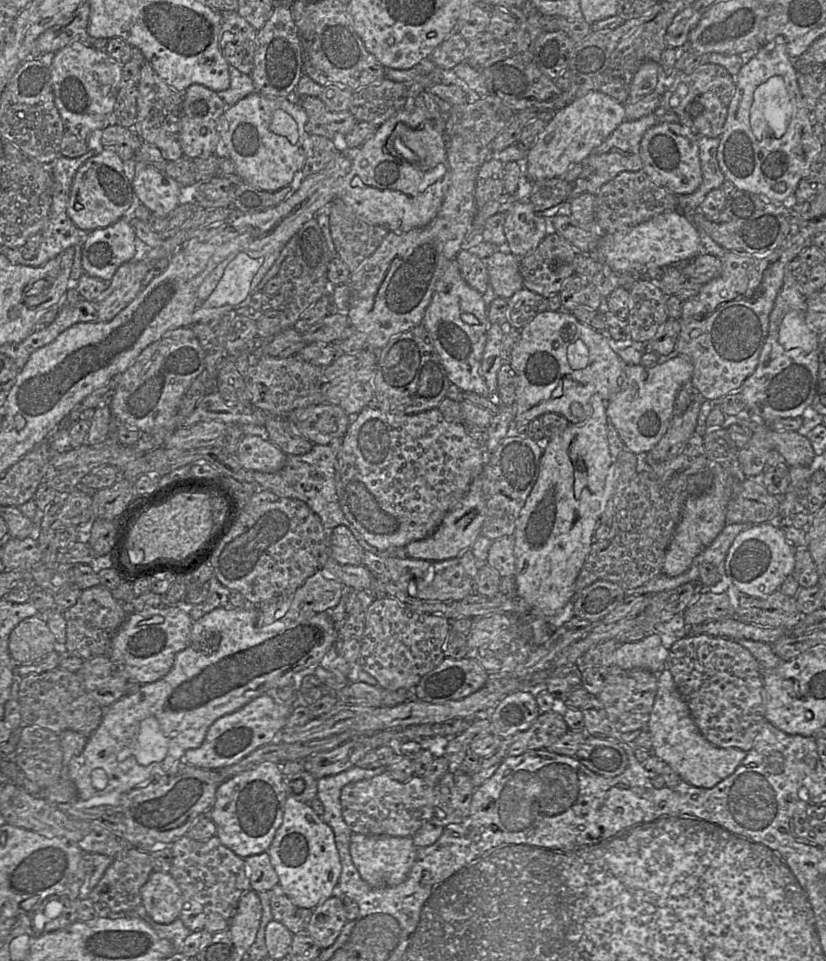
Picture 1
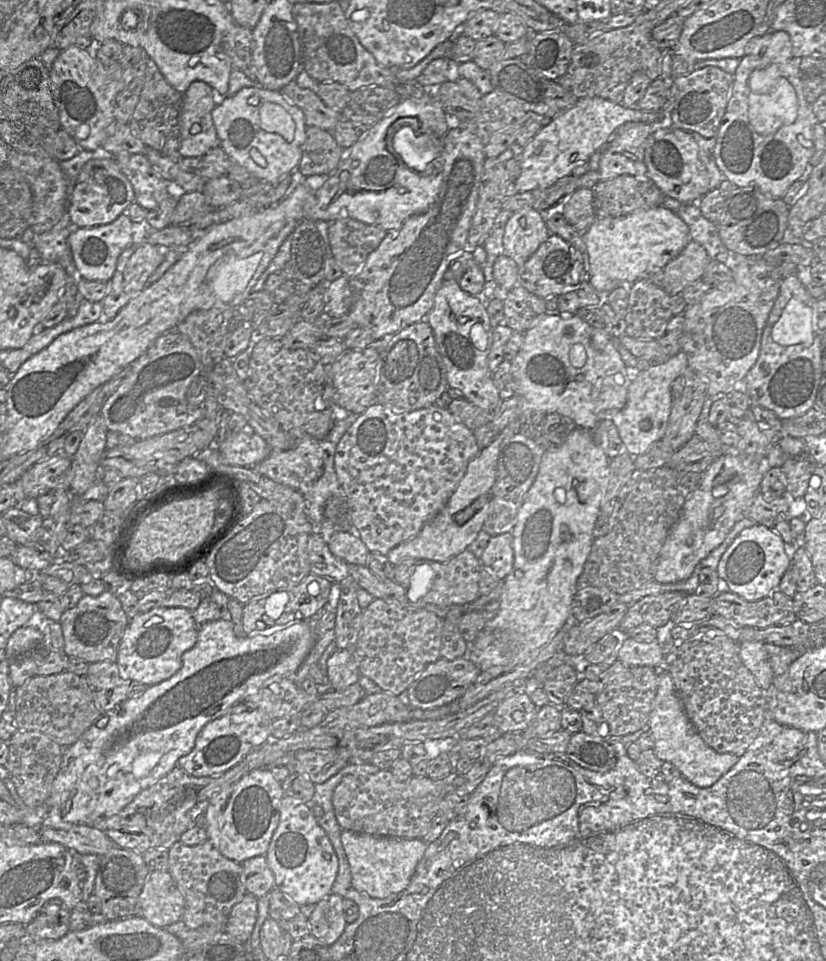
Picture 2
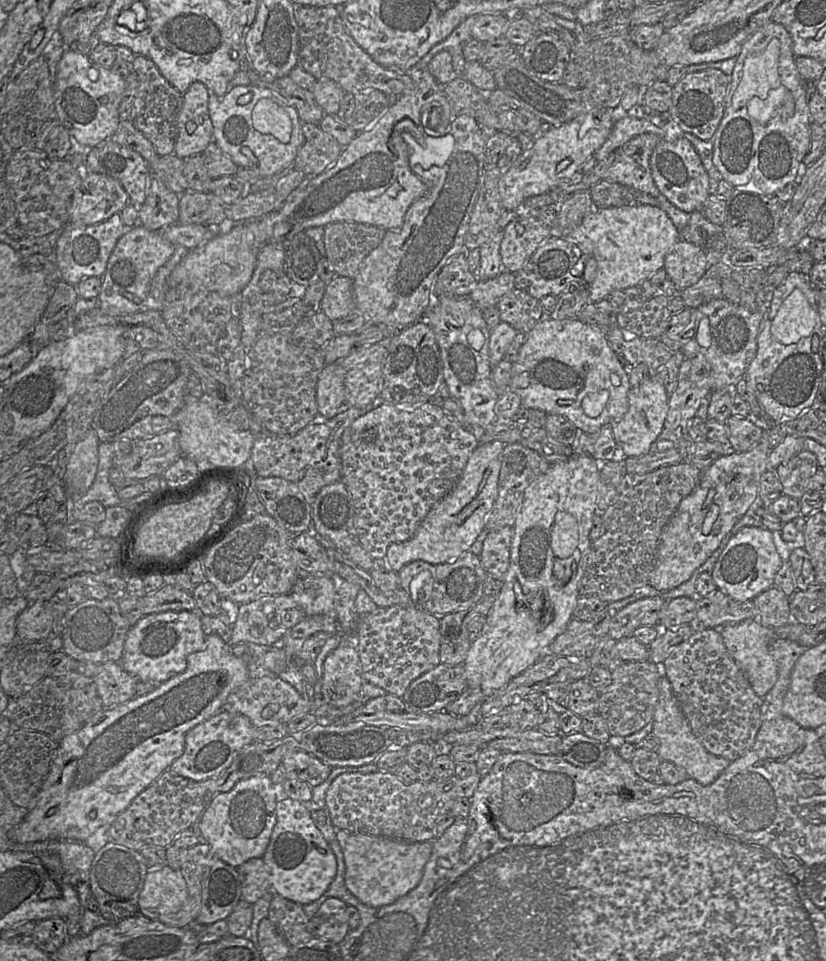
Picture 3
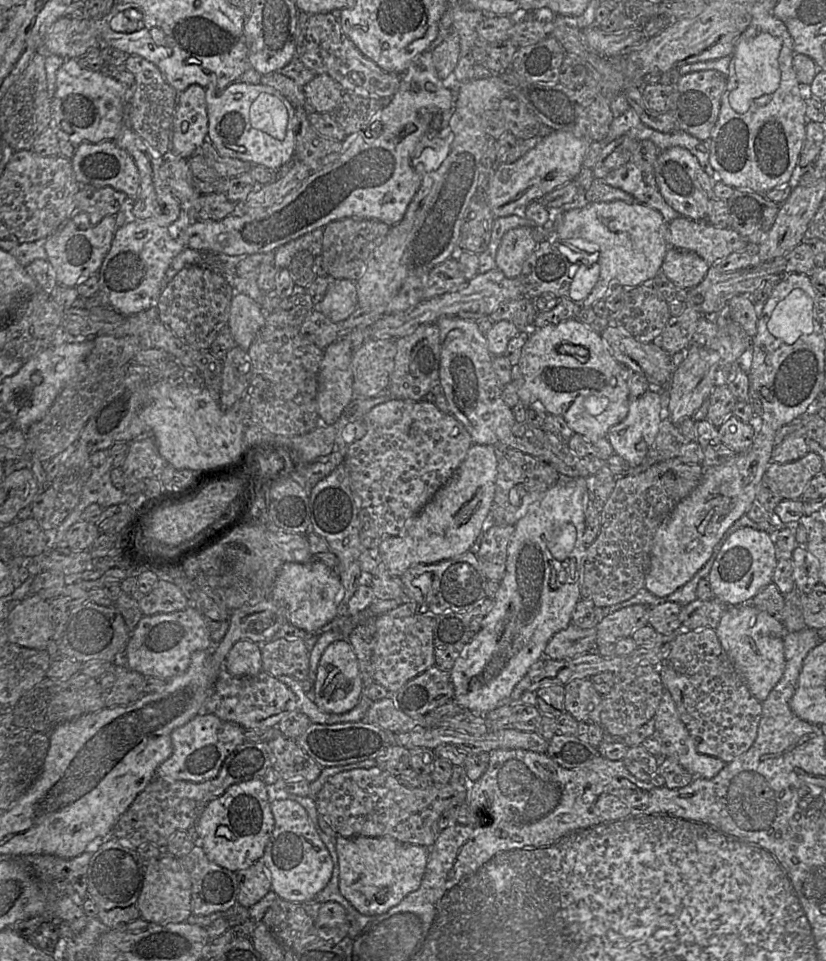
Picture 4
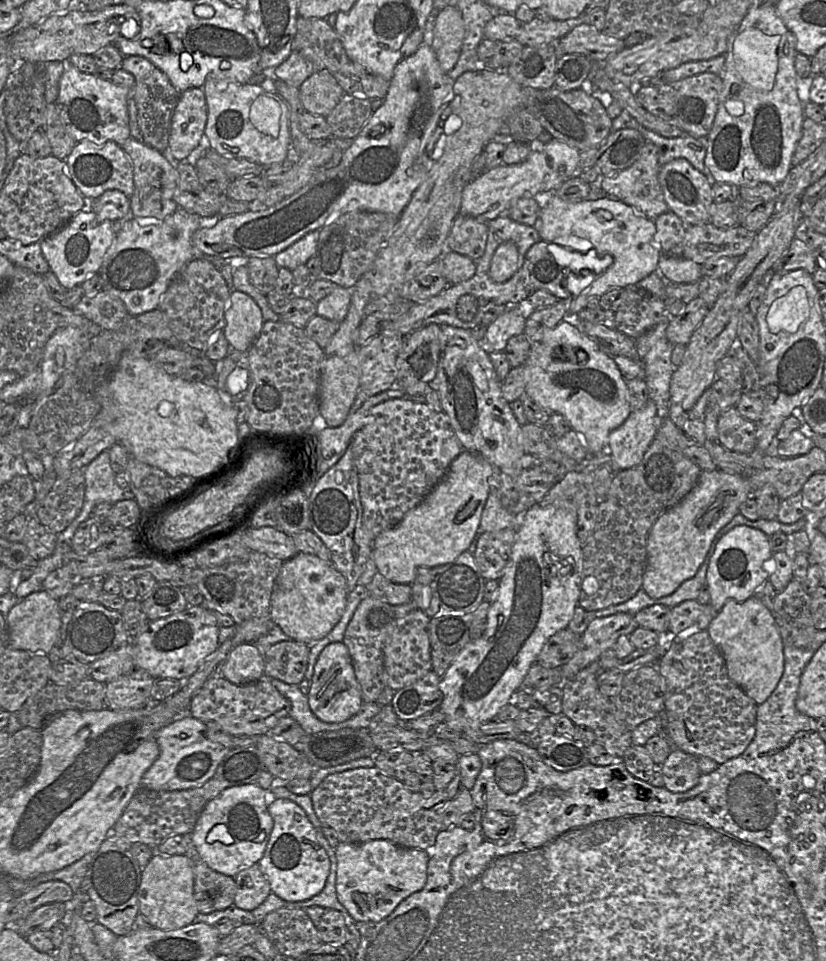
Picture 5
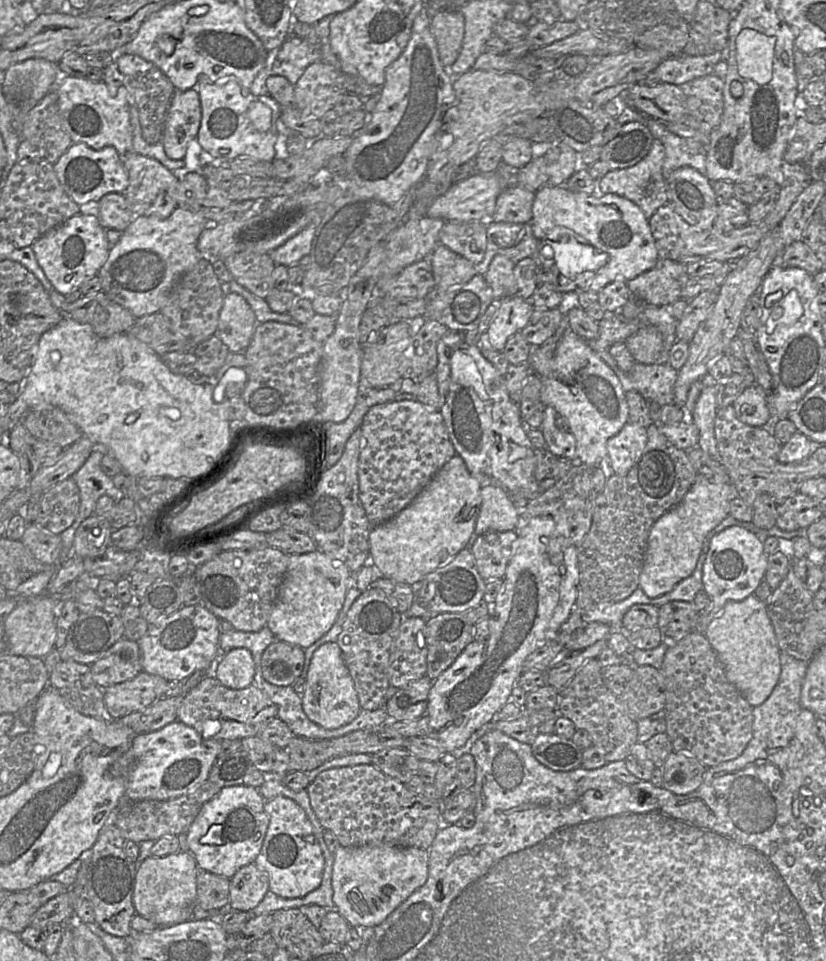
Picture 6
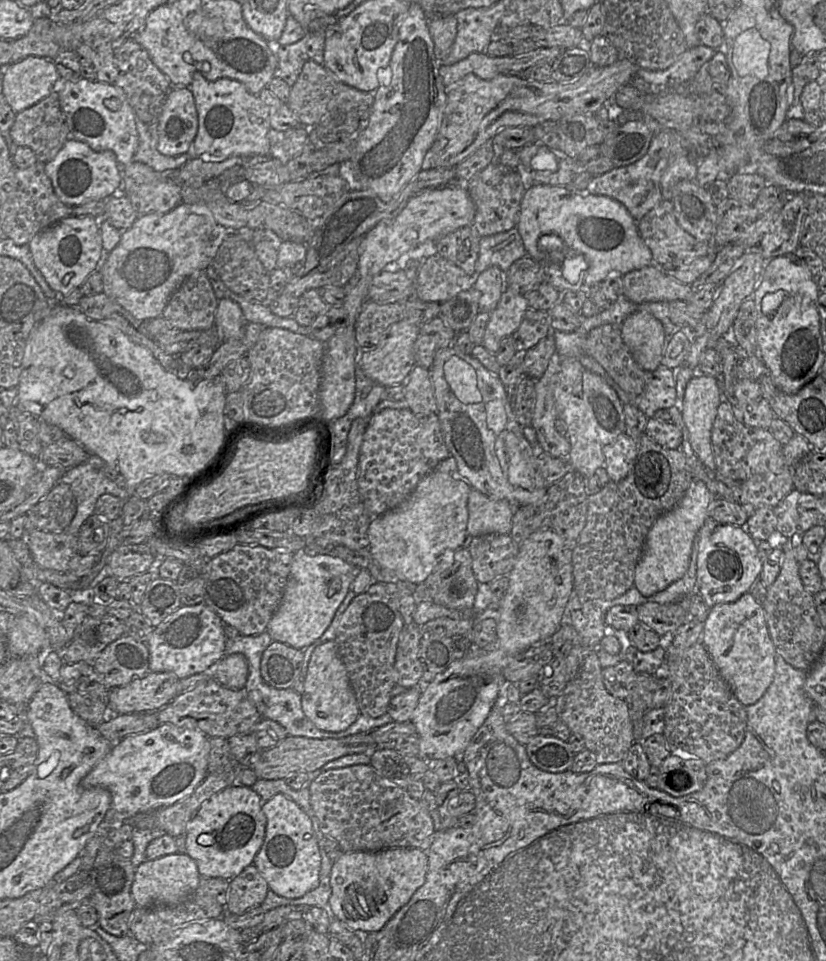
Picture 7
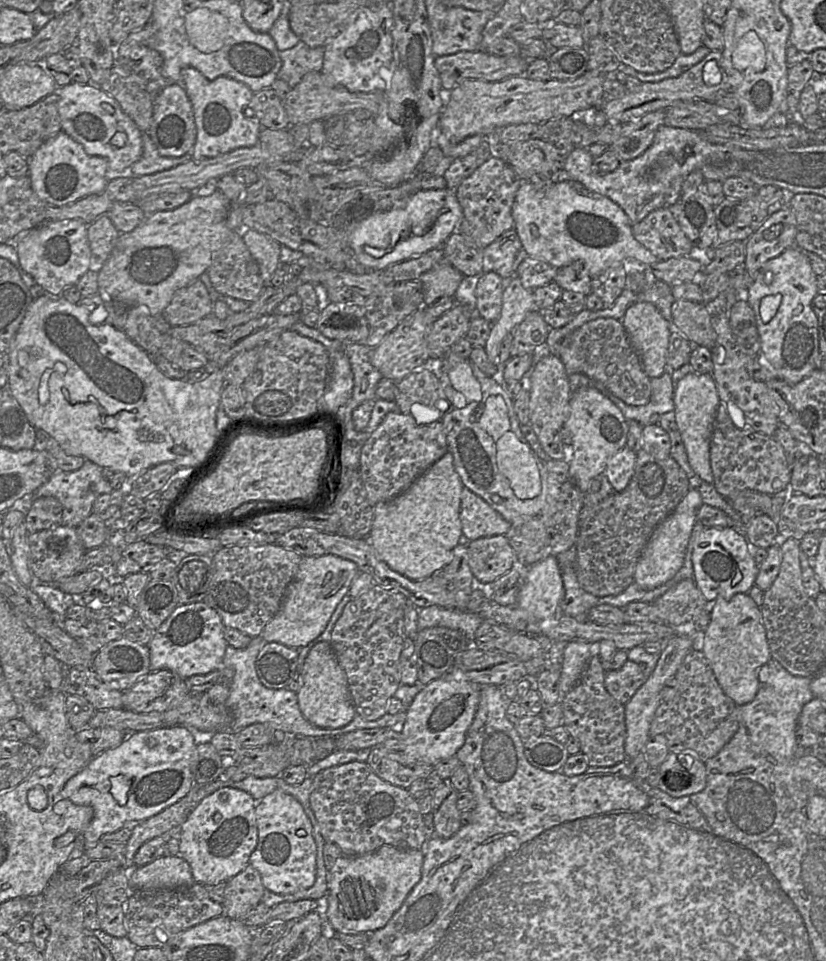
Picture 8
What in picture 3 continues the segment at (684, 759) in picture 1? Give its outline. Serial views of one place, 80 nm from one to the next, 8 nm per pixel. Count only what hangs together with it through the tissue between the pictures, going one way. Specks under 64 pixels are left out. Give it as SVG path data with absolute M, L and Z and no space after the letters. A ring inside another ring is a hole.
M664 675L659 680L659 697L653 714L652 727L652 733L658 739L657 754L660 759L683 768L689 778L702 785L713 783L731 762L727 758L716 756L705 749L693 733L680 708L671 683Z

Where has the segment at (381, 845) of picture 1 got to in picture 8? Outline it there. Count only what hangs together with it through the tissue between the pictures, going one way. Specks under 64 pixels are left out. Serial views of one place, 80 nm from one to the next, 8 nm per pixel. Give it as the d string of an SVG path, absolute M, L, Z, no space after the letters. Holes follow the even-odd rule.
M389 845L363 855L342 855L328 871L328 892L320 902L325 920L336 932L347 934L370 934L383 928L420 881L423 862L424 854L421 850L397 849Z

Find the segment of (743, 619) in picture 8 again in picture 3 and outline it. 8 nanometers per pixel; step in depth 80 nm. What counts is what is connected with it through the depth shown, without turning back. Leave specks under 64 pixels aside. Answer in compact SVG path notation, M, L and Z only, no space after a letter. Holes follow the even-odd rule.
M746 619L721 627L720 633L729 653L747 677L752 689L757 696L763 698L778 679L777 665L769 652L770 641L778 638L773 629L763 626L753 619Z

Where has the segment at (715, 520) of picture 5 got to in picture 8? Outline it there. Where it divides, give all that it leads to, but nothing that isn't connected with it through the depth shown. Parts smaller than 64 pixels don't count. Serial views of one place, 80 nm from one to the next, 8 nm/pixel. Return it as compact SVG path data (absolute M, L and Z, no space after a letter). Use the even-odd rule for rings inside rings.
M689 487L675 509L657 524L651 533L634 572L634 582L643 590L654 589L672 579L682 567L692 530L697 522L697 511L703 504L698 490Z

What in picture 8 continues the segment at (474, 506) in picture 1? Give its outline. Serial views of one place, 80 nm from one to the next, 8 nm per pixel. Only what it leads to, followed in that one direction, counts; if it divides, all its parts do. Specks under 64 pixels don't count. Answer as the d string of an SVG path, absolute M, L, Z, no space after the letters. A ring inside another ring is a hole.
M448 451L418 476L403 493L374 506L369 541L378 558L411 580L425 579L439 573L450 563L453 549L461 543L460 504L463 488L464 485L453 466L453 457Z

